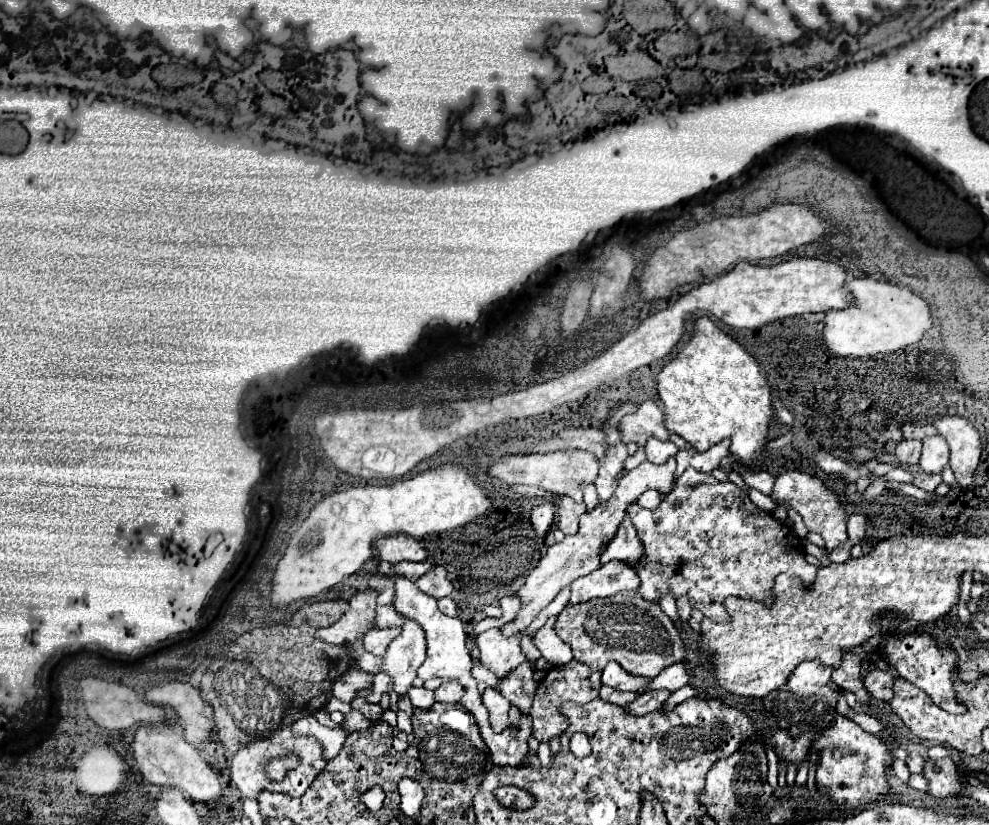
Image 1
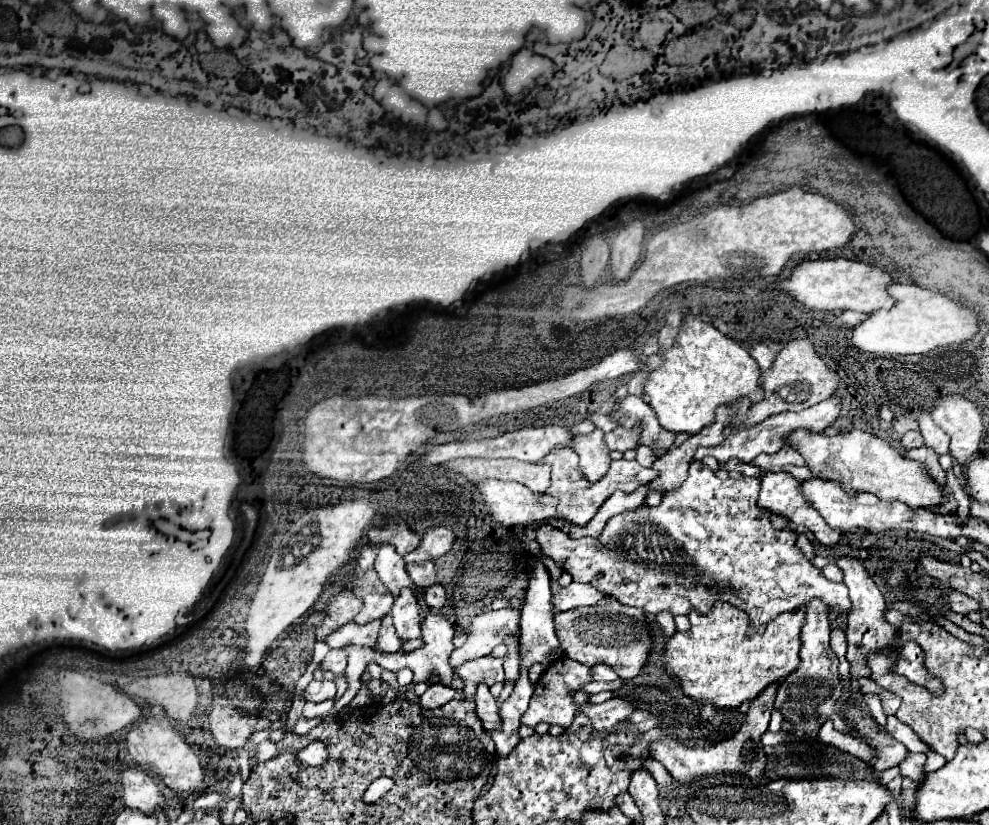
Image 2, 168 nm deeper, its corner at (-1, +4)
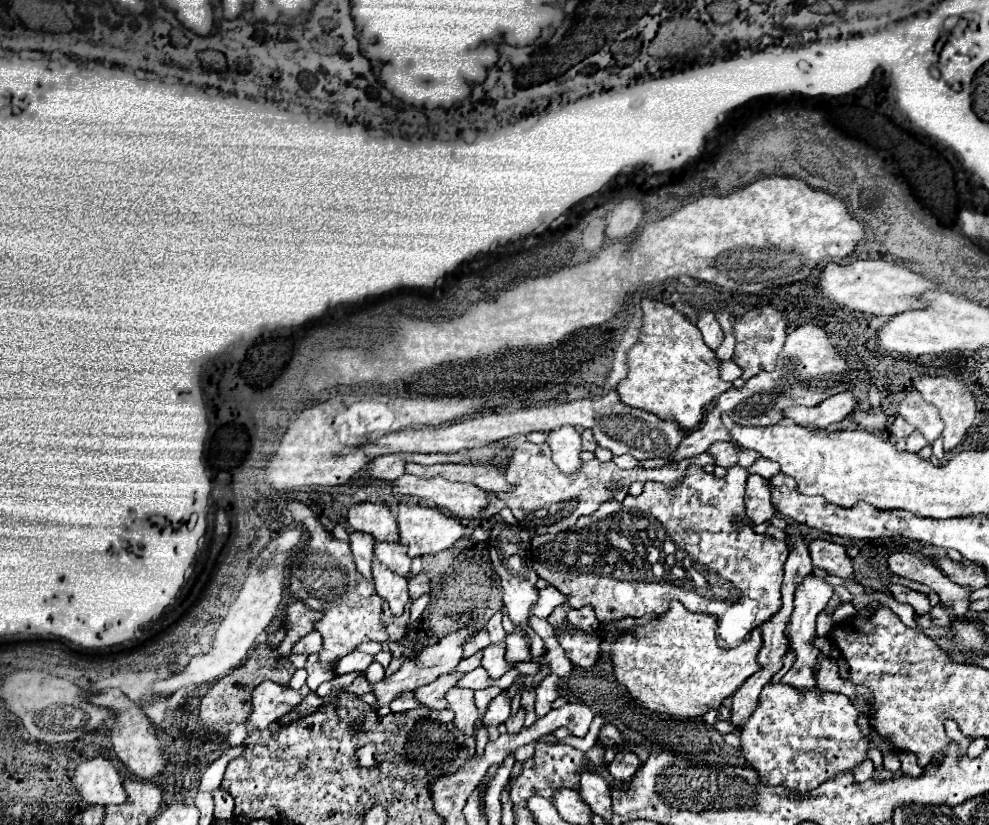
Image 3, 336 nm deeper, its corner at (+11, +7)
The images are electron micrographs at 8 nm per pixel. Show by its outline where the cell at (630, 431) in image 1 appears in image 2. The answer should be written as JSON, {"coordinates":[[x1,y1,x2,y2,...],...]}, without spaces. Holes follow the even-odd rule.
{"coordinates":[[616,427,604,435,604,443,610,451,626,451,638,447,638,437,640,437,640,427,634,427,632,431,622,431,622,427]]}

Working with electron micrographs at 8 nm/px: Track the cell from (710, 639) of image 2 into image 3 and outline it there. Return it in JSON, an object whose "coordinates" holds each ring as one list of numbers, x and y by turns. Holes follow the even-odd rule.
{"coordinates":[[672,600,666,614,650,624,634,628,634,634,622,634,612,648,614,674,626,684,628,694,652,712,694,718,706,710,720,708,760,664,756,660,762,644,762,632,756,628,748,642,736,648,720,648,716,640,716,618,708,614,688,612,680,602]]}

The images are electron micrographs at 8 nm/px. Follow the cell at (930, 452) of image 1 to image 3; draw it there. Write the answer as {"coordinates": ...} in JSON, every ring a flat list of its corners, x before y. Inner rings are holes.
{"coordinates":[[912,390,908,396,904,396,898,412,908,424,912,424,928,440,928,444,932,444,936,438,940,438,944,424,938,416,936,408,932,404,924,402,920,392]]}

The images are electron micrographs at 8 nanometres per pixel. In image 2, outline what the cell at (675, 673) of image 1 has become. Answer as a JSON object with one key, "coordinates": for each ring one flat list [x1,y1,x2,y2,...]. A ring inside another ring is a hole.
{"coordinates":[[590,681,582,687,582,691,586,695,594,695,594,693,600,693,600,691,606,691,606,689,618,689,622,685,622,681,614,681,614,683,602,683,602,681]]}

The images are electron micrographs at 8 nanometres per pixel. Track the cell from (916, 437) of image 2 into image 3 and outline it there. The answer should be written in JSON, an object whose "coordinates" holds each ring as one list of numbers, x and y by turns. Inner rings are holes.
{"coordinates":[[902,416,894,418,894,422,892,422,892,436,894,438,908,438,912,432,914,432,914,428]]}

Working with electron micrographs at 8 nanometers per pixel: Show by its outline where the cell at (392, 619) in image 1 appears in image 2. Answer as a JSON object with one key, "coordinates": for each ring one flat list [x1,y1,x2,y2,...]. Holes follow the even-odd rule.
{"coordinates":[[370,621,366,625,356,625,356,623,346,623,338,631,334,631,328,639,324,639,330,649,342,649,348,645,364,645,376,649,376,639,380,631,380,621]]}

